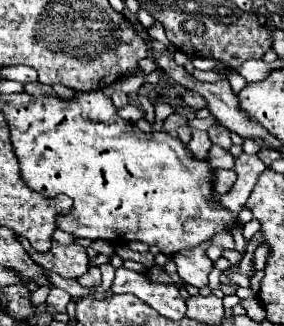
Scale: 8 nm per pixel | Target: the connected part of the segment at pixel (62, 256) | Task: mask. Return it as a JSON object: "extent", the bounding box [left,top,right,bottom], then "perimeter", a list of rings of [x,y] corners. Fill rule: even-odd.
{"extent":[19,236,89,278],"perimeter":[[[19,236],[19,244],[27,250],[27,254],[31,256],[31,260],[35,264],[39,264],[45,270],[57,272],[63,278],[79,278],[89,268],[89,256],[87,256],[85,248],[79,244],[63,246],[59,242],[53,242],[49,252],[37,252],[27,242],[27,238],[21,238],[21,236]]]}

